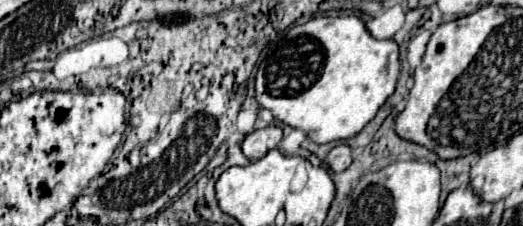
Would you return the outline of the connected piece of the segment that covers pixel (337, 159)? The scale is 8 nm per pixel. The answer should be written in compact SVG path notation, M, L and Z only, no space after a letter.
M346 144L334 146L334 148L328 152L328 156L324 158L324 164L330 166L334 172L346 170L346 168L352 164L352 150L350 150Z

